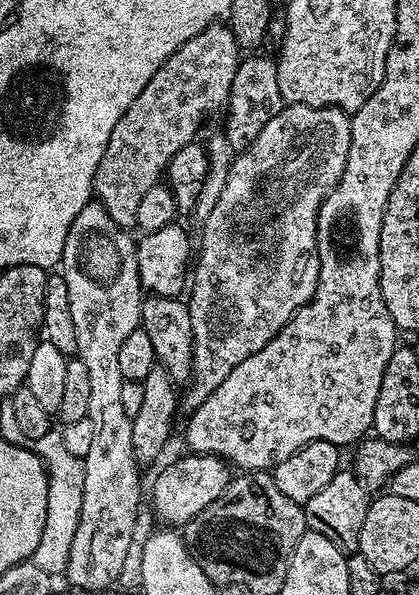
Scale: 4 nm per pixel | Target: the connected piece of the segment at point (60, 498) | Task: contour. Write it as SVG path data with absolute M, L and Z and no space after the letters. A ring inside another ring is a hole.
M51 431L43 435L43 439L35 442L35 452L45 464L45 472L49 475L47 487L47 519L43 523L43 539L39 539L39 547L35 547L32 561L35 567L47 571L50 575L64 574L71 553L71 539L75 539L75 531L79 527L79 511L83 507L83 475L85 463L82 458L71 455L67 445L63 443L63 432Z

